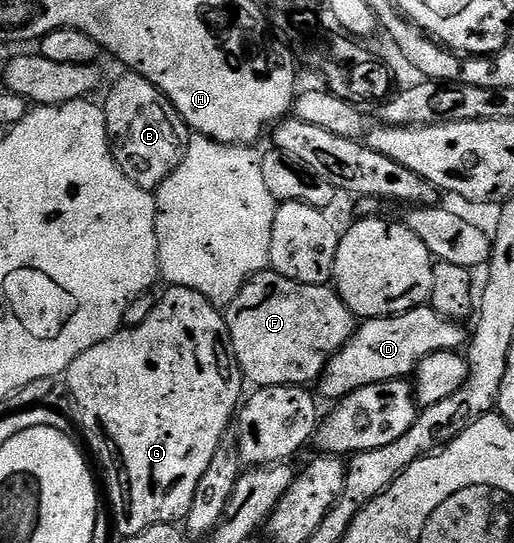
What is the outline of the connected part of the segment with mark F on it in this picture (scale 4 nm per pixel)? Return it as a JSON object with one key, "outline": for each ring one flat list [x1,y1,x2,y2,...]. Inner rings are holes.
{"outline":[[273,271,258,272,242,288,237,298,225,310,227,337,231,340,231,351,244,381,255,388,298,384,311,386,322,376,325,366,349,342,357,327,357,317,339,297,334,287,327,284,302,284,293,282]]}

